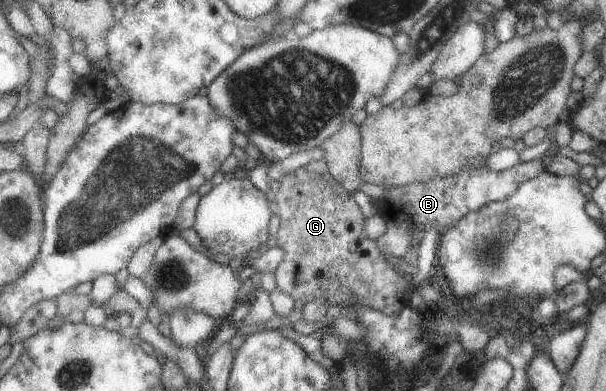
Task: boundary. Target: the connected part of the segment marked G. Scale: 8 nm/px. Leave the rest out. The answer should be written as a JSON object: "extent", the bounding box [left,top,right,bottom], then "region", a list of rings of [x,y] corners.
{"extent":[269,160,411,315],"region":[[[324,160],[307,164],[283,175],[276,193],[269,194],[273,212],[279,217],[277,232],[274,233],[276,246],[283,250],[279,265],[272,271],[275,289],[289,295],[293,301],[302,299],[306,304],[315,298],[322,298],[334,310],[345,305],[365,306],[391,315],[405,307],[411,287],[407,277],[396,267],[390,266],[379,251],[376,243],[364,236],[364,218],[361,211],[338,181],[328,172]]]}

